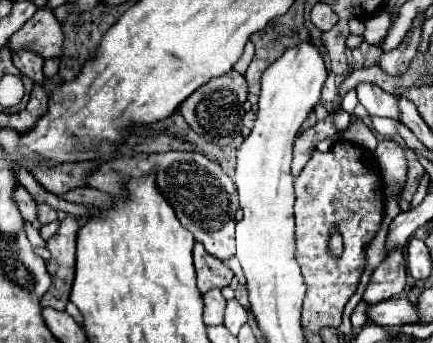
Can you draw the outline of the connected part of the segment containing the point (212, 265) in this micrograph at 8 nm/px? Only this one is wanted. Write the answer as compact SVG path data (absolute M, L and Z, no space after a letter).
M200 242L194 244L194 268L198 276L198 290L206 294L210 288L230 286L234 272L226 268L218 258L210 256Z

